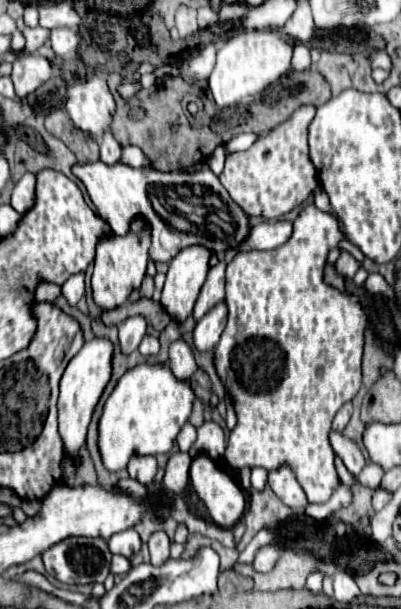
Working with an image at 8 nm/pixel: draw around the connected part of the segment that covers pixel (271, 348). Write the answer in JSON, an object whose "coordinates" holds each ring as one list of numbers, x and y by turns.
{"coordinates":[[309,203,293,221,293,235,285,245,273,251,237,253,225,269,227,327,213,349,215,371,237,411,237,425,229,433,225,461,235,469,263,467,265,471,287,465,295,473,309,503,329,501,339,487,329,443,331,421,339,407,351,401,361,387,361,355,367,317,357,297,339,293,323,283,327,253,333,245,339,245,341,239,343,233,337,217]]}

